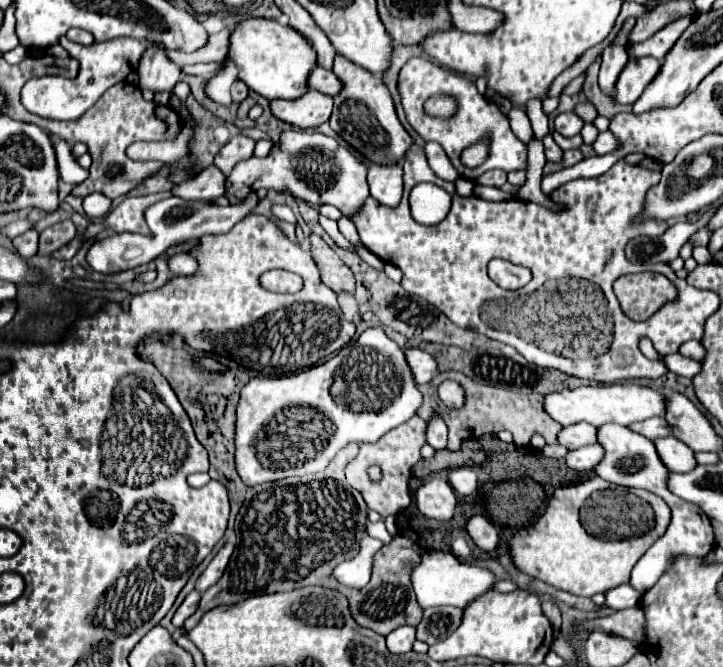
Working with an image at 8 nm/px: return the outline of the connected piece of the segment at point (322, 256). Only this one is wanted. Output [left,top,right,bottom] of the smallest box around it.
[310,234,354,294]

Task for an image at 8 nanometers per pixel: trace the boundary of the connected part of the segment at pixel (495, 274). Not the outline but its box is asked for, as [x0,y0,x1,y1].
[488,260,532,290]

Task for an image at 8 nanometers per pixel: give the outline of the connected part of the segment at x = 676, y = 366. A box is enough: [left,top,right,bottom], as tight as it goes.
[664,354,702,378]

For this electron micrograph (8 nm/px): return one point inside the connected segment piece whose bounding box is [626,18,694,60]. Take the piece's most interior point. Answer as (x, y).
(658, 45)

